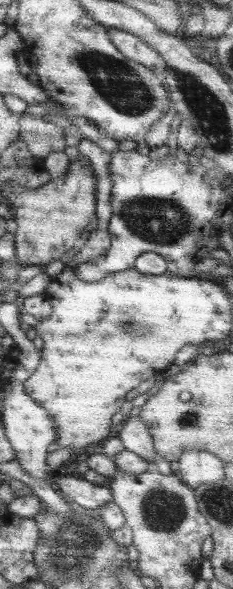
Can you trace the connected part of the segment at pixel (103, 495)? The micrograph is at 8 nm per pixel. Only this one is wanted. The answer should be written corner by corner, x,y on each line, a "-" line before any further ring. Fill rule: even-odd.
62,475
54,481
54,485
56,489
62,491
64,497
70,497
74,503
78,503
84,509
98,511
102,505
114,501
114,495
108,485
98,487
78,475

